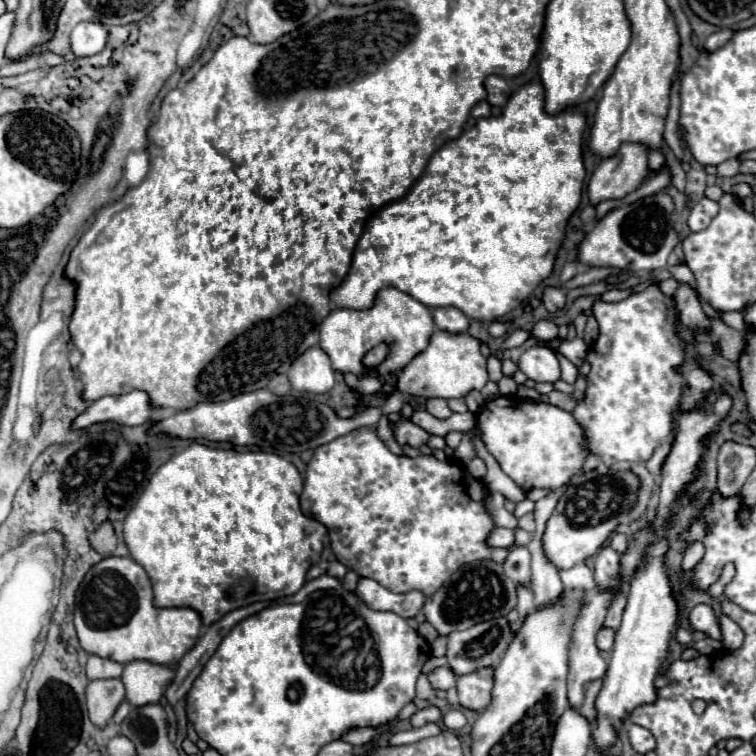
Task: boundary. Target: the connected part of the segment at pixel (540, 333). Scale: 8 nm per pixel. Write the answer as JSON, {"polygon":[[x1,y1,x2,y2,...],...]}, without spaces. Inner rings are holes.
{"polygon":[[544,319,544,321,538,321,538,323,534,325,532,333,534,333,534,337,538,337,538,339,550,341,550,339,556,339,556,337,558,337,558,327,556,327,556,323]]}

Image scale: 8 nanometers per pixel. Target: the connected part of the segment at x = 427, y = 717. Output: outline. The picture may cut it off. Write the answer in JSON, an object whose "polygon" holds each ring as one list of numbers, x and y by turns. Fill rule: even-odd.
{"polygon":[[428,705,428,707,420,709,420,711,416,711,416,713,412,715,410,723,412,723,412,727,422,727,422,725,426,725,426,723,430,723,430,721,440,721,440,719,442,719,440,709,434,707,434,705]]}

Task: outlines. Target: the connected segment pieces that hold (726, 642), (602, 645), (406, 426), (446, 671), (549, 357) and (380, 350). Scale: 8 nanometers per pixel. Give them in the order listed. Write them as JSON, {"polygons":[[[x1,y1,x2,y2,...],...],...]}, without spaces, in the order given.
{"polygons":[[[720,615,720,629,722,629,722,645,726,649,738,649,742,645,744,633,728,615]],[[600,629,596,635,596,647,602,651,610,651,614,645,614,629]],[[402,421,402,423,390,423,392,427,392,433,394,433,394,439,398,441,398,445,412,445,412,447,420,447,422,443,428,443,428,433,414,425,412,421]],[[438,667,432,673,428,673,428,681,432,689,450,689,456,685,456,675,452,673,450,667]],[[530,347,518,359,518,369,536,383,556,383,560,379,560,365,556,353,548,347]],[[378,345,370,353,366,353,366,359,364,361,366,361,368,367,378,367,384,361,386,355,388,355,388,347,386,345]]]}

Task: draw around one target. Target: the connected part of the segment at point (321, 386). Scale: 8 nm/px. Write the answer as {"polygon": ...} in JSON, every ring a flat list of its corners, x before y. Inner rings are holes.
{"polygon":[[310,347,306,353,302,353,302,357,290,365,286,375,296,391,318,395,330,391,334,385,334,369,320,347]]}

